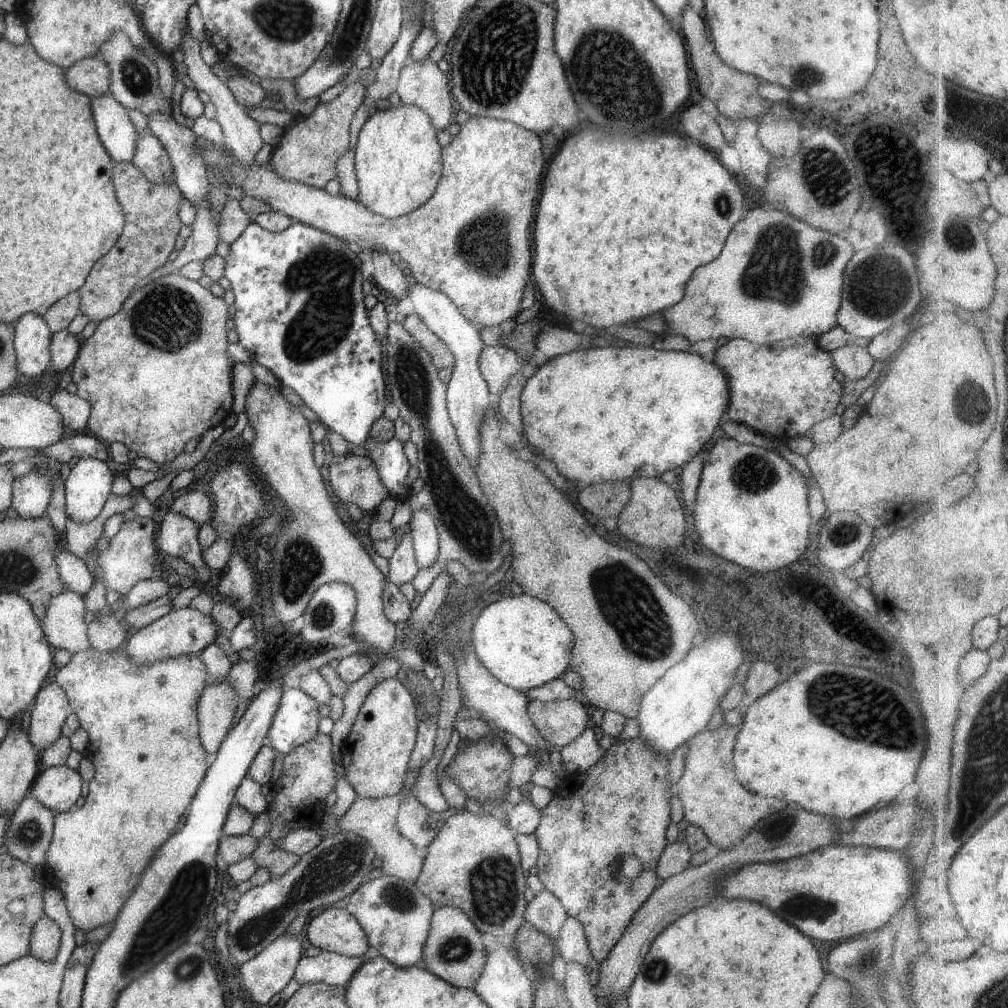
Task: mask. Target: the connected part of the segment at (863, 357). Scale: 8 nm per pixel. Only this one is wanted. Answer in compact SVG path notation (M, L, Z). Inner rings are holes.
M845 344L830 351L833 366L844 375L845 380L859 380L873 365L873 358L866 347Z

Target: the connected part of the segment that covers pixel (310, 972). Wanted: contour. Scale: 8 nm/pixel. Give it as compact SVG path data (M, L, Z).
M320 951L314 957L301 957L295 965L292 978L299 985L323 982L346 986L363 961L362 956L347 957L331 951Z

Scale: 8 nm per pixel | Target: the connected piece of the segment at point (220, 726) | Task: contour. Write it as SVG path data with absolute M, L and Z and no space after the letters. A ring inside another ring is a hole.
M226 680L207 682L197 701L199 742L207 754L215 754L232 727L231 718L237 708L233 688Z

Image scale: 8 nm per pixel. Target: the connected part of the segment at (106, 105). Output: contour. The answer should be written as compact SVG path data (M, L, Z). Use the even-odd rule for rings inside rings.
M111 95L90 98L97 136L113 162L130 162L135 152L137 133L127 109Z

